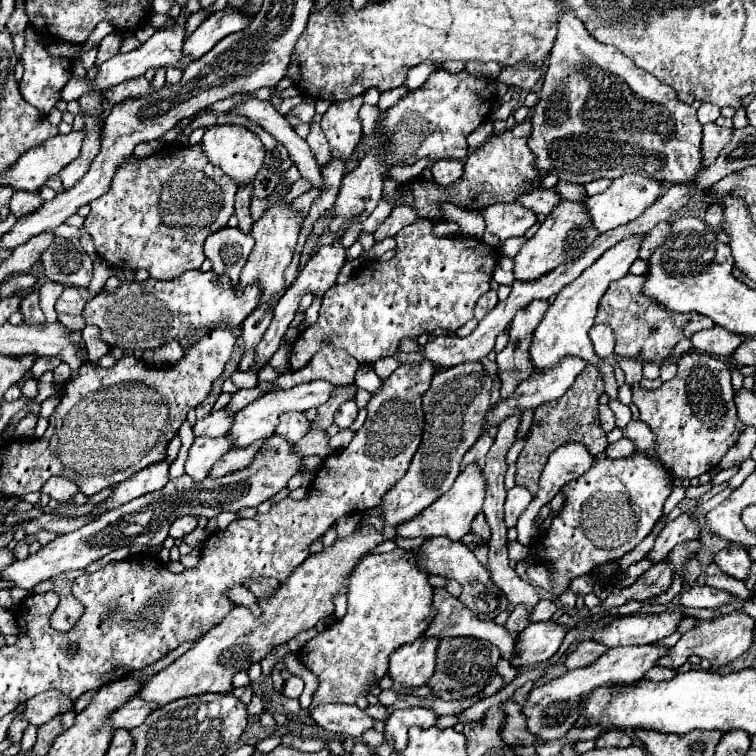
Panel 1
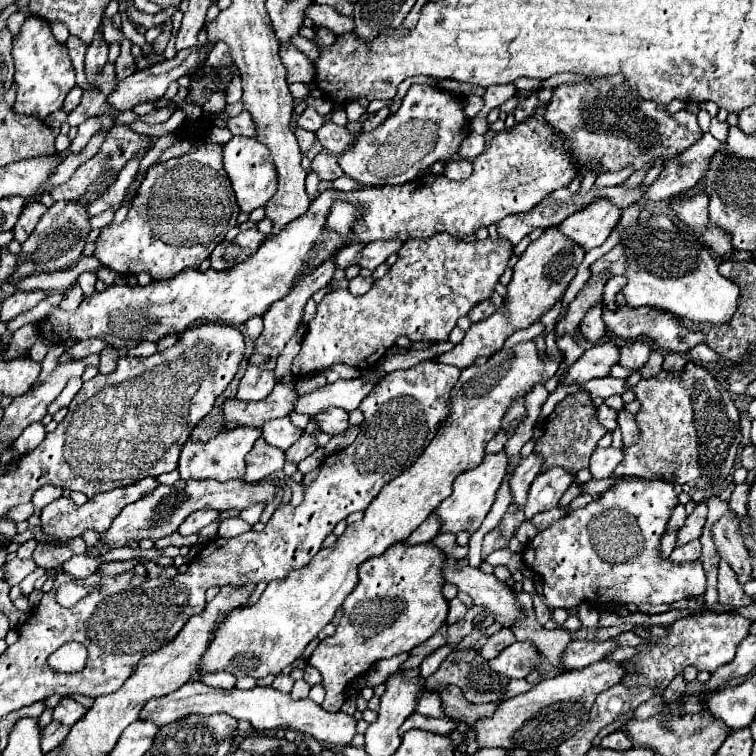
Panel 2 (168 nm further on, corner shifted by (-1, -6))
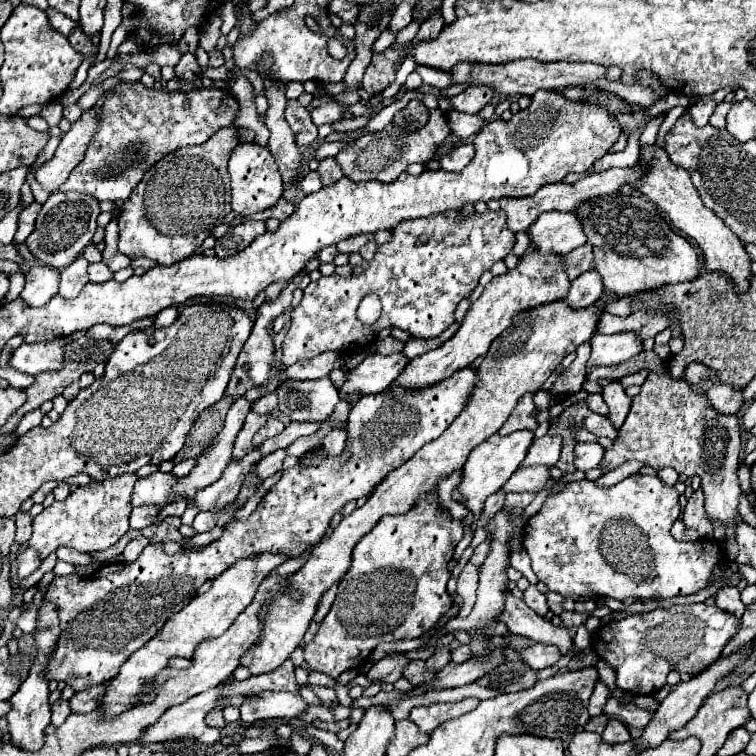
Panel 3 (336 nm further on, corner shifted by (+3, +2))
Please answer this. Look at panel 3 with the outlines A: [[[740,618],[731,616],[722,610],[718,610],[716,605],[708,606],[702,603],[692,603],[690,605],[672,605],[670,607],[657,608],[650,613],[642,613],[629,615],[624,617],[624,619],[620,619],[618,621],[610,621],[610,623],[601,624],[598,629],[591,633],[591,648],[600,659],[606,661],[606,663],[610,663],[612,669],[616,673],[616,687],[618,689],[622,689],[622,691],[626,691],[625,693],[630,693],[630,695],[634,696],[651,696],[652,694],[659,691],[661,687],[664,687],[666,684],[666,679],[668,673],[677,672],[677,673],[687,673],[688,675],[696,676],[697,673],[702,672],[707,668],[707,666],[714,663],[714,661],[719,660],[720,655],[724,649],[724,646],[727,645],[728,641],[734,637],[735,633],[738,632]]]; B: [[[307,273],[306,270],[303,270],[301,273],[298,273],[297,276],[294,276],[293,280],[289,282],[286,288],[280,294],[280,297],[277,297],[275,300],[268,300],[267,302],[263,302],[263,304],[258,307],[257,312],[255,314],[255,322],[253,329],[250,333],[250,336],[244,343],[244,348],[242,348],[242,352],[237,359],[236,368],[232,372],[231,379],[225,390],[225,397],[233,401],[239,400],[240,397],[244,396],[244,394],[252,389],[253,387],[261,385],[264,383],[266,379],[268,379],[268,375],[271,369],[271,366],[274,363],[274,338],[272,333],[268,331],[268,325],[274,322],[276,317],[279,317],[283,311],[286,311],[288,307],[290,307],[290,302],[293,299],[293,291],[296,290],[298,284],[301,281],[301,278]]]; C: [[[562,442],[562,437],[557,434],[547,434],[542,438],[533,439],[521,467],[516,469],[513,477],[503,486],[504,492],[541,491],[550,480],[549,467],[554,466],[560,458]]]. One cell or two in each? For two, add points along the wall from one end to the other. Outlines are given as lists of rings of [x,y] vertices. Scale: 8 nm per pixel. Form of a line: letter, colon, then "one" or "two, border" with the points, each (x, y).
A: one
B: one
C: two, border (521, 466), (541, 462), (548, 467)

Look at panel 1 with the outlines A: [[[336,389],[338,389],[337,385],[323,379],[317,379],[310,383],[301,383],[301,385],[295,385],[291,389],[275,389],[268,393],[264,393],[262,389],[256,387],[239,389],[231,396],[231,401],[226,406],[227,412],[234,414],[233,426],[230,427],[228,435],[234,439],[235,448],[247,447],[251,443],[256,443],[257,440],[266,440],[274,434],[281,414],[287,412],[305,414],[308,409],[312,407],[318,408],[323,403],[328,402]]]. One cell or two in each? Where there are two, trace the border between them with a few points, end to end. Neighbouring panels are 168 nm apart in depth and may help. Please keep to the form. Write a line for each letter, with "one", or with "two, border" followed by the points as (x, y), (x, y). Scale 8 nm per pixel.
A: two, border (264, 394), (250, 401), (234, 414)

